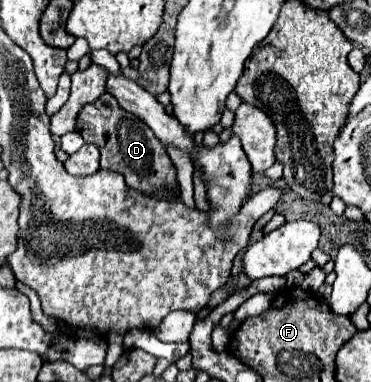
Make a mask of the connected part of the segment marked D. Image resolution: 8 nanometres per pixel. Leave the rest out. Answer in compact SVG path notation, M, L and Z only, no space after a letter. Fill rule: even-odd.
M104 93L92 105L80 111L76 121L76 131L82 135L86 143L94 143L100 149L100 169L122 173L126 183L140 193L156 193L160 189L178 187L176 169L164 149L164 145L152 135L146 123L140 123L136 115L128 115L128 111L120 111L116 99Z

